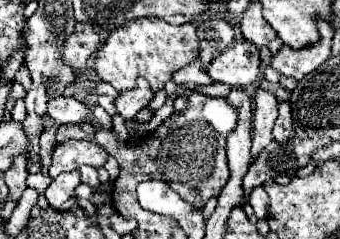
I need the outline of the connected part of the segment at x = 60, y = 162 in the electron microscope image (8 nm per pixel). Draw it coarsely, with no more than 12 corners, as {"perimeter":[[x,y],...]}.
{"perimeter":[[88,140],[56,144],[50,176],[82,164],[100,168],[108,152]]}

